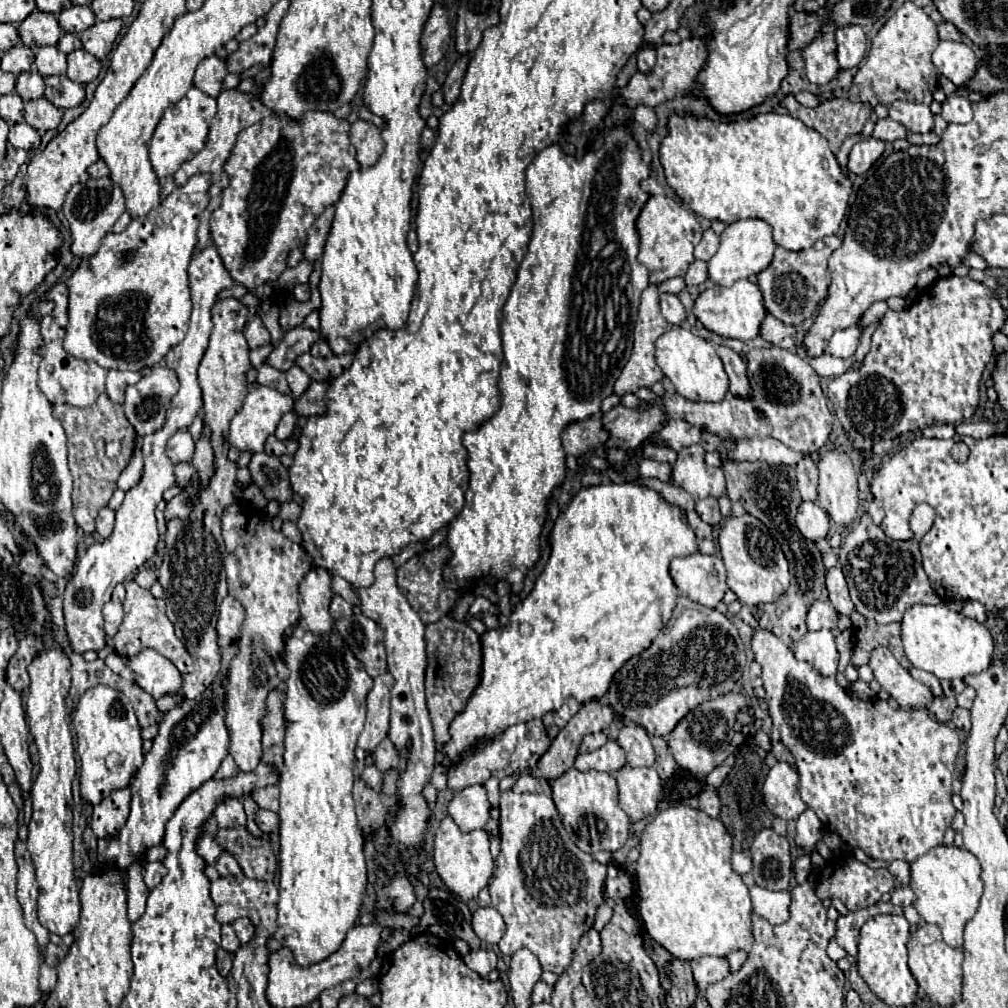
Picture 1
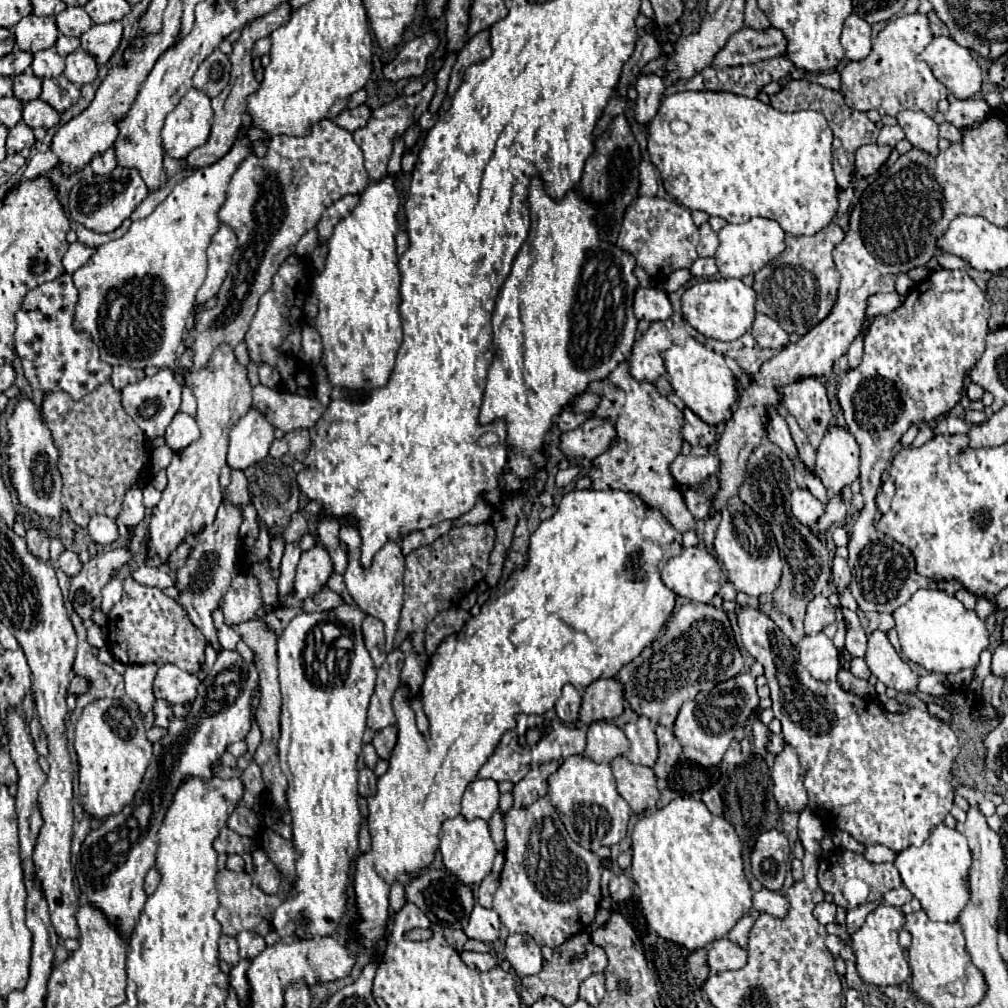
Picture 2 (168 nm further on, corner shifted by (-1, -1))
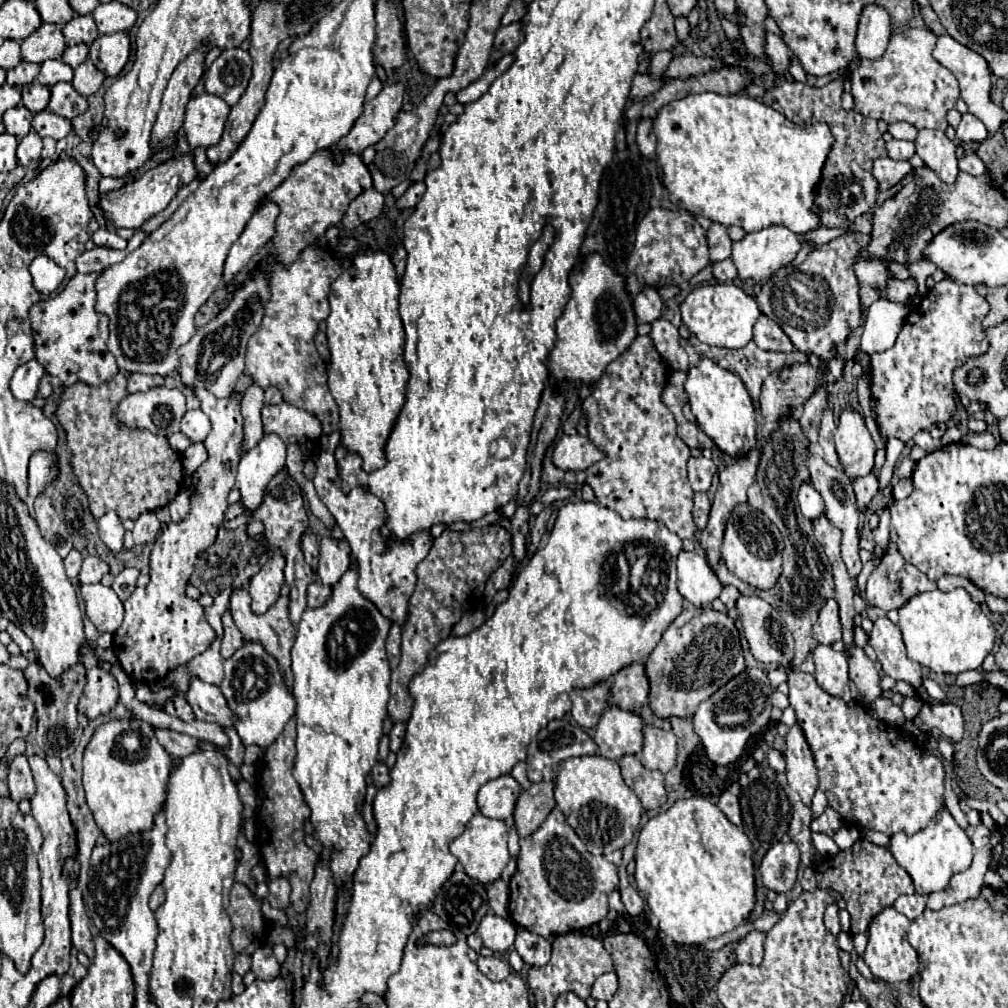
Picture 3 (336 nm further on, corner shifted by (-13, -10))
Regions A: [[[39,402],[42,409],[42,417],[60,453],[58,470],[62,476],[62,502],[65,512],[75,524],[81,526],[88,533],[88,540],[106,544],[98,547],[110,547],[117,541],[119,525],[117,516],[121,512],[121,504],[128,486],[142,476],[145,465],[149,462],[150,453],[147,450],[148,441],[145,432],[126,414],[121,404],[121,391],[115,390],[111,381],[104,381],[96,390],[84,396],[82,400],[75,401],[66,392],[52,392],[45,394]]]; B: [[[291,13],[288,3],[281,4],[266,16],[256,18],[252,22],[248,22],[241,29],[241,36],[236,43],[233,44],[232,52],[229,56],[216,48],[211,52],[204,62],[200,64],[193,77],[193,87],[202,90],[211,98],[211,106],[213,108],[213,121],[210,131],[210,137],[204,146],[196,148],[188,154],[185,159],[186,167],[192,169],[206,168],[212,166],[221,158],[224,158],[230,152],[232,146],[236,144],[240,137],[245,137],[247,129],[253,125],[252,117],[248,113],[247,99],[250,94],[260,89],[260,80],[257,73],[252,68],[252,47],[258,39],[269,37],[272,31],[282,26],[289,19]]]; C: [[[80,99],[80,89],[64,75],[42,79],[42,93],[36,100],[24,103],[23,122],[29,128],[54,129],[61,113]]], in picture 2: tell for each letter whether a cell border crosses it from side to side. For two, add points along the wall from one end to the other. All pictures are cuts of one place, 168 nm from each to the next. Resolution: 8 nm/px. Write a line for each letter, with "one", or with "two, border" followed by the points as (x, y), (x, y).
A: two, border (115, 520), (103, 513), (97, 513), (88, 521), (86, 529)
B: two, border (229, 56), (229, 80), (211, 99)
C: two, border (39, 98), (49, 103), (60, 113)

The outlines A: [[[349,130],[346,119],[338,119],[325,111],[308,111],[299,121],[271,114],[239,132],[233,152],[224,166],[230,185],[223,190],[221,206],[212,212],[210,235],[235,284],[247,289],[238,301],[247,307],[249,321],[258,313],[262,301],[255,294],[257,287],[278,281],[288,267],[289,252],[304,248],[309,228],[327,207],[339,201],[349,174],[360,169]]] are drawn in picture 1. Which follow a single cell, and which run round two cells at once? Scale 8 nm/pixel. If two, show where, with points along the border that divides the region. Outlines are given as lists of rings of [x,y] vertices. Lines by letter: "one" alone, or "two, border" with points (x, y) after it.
A: one

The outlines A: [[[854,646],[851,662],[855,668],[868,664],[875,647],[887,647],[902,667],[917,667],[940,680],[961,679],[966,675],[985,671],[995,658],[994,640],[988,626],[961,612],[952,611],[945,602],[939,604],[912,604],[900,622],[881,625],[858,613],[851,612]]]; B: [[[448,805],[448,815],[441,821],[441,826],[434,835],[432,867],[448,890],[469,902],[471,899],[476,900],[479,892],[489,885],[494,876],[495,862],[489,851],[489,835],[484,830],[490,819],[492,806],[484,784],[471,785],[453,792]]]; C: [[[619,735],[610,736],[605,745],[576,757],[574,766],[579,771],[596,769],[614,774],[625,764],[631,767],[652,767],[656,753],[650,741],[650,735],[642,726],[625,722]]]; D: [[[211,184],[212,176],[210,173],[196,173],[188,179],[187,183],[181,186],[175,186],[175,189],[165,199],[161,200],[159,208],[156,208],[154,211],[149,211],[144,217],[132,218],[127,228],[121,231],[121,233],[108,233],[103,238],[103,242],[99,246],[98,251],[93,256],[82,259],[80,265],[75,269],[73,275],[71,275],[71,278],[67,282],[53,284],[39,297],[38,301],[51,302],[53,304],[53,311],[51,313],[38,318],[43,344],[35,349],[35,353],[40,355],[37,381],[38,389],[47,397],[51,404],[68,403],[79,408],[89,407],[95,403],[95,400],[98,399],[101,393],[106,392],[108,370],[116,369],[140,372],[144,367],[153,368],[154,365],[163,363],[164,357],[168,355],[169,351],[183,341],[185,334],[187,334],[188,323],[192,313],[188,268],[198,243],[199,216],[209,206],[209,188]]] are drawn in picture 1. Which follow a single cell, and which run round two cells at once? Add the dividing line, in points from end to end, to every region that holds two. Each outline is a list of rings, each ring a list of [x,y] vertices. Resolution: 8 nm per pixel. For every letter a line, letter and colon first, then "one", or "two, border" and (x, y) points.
A: two, border (900, 622), (901, 646), (910, 665)
B: two, border (449, 814), (454, 822), (464, 831), (475, 828), (483, 829)
C: two, border (615, 736), (616, 741), (625, 753), (626, 763)
D: two, border (66, 282), (68, 323), (63, 338), (63, 347), (78, 358), (94, 360), (108, 369)

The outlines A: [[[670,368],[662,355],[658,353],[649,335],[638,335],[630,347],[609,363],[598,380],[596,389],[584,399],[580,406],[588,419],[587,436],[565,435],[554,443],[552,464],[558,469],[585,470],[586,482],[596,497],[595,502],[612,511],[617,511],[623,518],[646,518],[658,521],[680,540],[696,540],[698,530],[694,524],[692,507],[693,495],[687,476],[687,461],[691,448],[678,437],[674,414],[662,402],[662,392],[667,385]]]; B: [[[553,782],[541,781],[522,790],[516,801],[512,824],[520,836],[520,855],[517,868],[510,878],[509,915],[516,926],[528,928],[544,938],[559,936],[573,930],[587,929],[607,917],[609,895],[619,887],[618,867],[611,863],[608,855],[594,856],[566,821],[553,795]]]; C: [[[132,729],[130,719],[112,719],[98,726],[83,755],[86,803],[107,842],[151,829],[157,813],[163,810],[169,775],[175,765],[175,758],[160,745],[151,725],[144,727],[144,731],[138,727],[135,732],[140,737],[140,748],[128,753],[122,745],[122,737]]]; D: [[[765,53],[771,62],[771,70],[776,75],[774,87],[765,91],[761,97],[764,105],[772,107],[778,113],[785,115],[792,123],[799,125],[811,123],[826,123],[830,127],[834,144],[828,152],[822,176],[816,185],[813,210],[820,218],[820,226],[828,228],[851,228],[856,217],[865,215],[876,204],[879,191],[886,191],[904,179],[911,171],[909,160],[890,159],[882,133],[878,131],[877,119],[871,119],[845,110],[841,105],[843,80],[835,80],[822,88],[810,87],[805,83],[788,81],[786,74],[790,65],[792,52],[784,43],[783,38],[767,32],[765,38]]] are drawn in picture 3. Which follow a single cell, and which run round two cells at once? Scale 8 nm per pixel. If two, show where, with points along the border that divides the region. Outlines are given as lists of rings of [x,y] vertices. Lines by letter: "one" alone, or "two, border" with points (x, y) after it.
A: two, border (587, 436), (603, 456), (585, 470)
B: two, border (556, 805), (533, 833), (520, 838)
C: one
D: two, border (886, 156), (879, 156), (872, 164), (872, 173), (879, 190)

